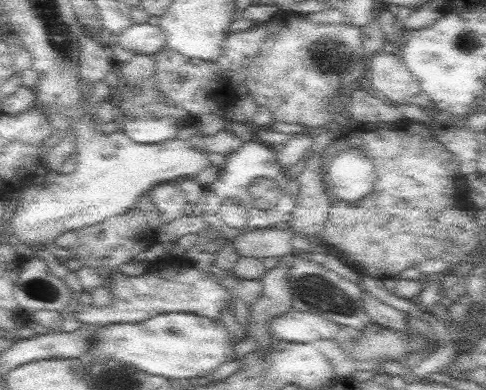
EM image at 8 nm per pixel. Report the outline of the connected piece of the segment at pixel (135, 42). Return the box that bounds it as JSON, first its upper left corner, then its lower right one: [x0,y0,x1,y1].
[117,23,167,55]

